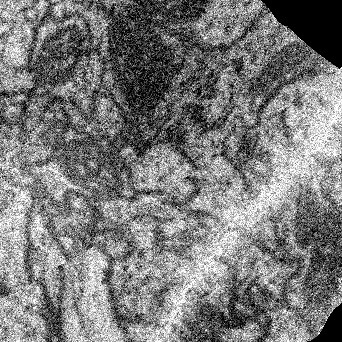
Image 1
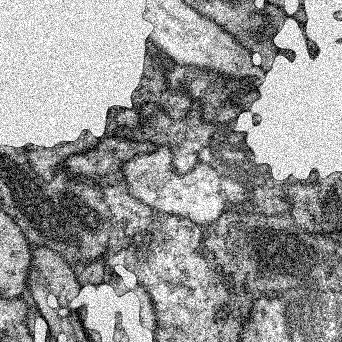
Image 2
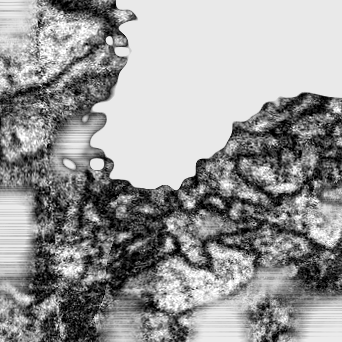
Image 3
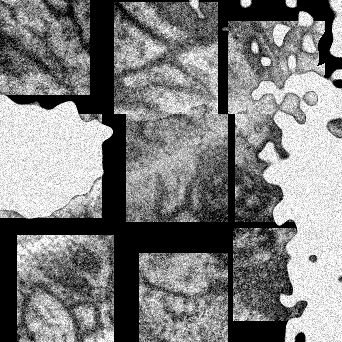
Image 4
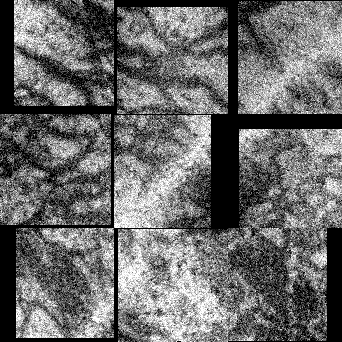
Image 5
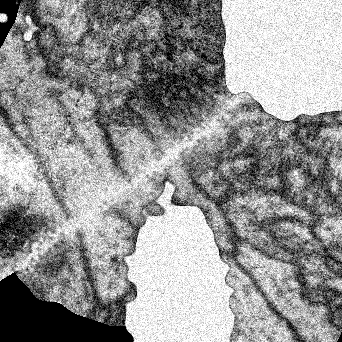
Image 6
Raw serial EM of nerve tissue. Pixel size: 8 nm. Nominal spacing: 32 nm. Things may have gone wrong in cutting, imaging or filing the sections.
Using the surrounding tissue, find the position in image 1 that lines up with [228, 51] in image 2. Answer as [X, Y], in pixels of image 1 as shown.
[38, 241]

